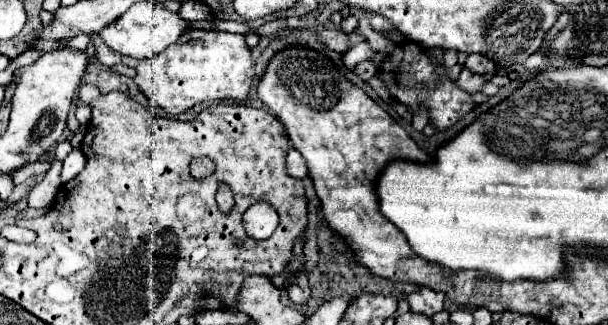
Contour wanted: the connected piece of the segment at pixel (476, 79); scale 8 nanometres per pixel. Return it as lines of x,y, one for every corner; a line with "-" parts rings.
463,67
461,73
459,73
459,77
457,77
457,85
463,87
467,93
475,93
475,91
479,91
483,83
485,83
485,77
483,77
483,75
475,75
475,73
471,73
467,67

